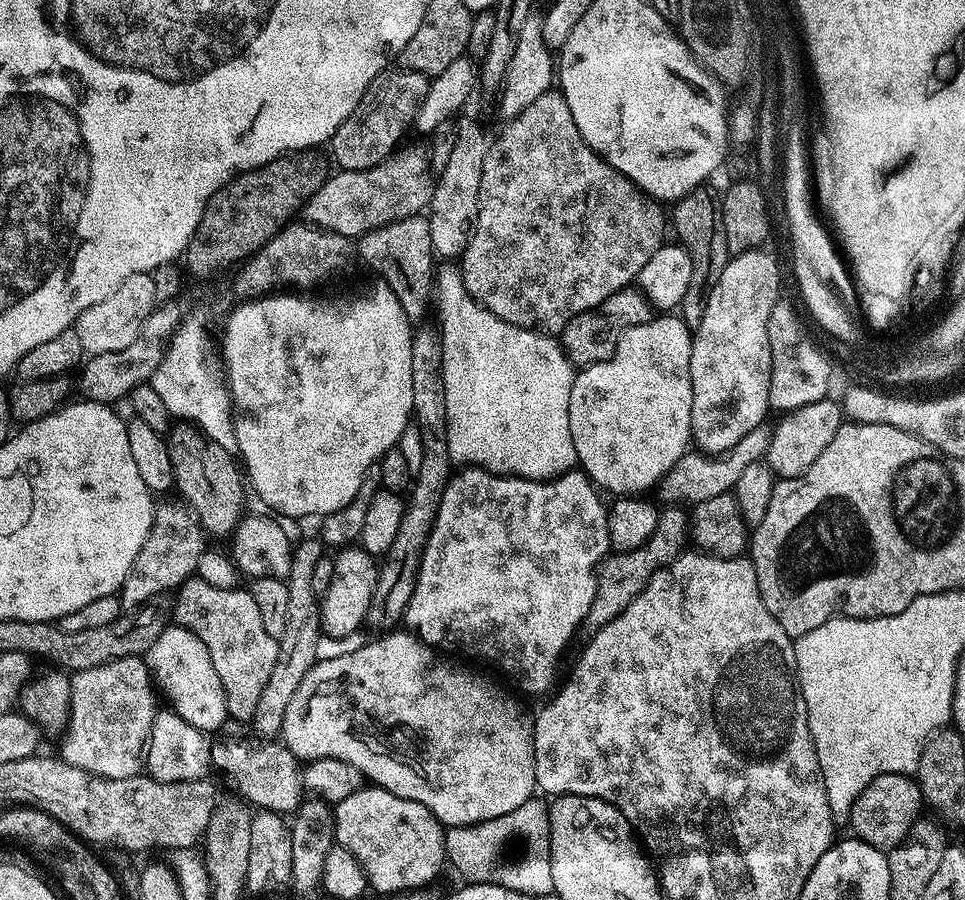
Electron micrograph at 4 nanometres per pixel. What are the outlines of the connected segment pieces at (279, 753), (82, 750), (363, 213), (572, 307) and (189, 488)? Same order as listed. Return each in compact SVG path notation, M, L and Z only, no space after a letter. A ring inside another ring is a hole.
M228 740L225 744L217 743L213 747L212 762L217 769L220 767L235 780L243 792L243 799L249 805L257 804L257 809L292 814L306 799L301 761L283 743L260 742L257 748L251 748L248 744Z
M139 655L123 656L102 666L75 672L70 679L72 706L61 759L108 780L139 775L144 766L153 722L160 710L147 661Z
M427 147L404 148L392 153L378 166L367 170L336 170L306 205L307 223L349 238L359 238L394 220L421 215L431 205L434 173Z
M550 90L546 94L542 94L540 98L534 98L534 102L530 102L530 106L526 106L526 110L522 110L516 116L511 117L507 123L508 125L501 130L500 137L489 143L486 162L482 162L482 182L478 190L478 218L476 219L476 226L472 230L470 242L466 246L463 256L459 257L458 271L464 280L466 290L480 303L482 308L490 310L507 324L556 338L564 331L570 318L599 308L607 296L629 287L637 279L639 273L636 270L636 262L622 262L622 266L618 262L608 262L608 266L602 262L602 258L606 260L606 256L610 256L610 258L618 256L618 252L606 254L606 250L610 250L608 240L612 242L612 250L616 250L616 240L620 238L616 226L620 226L620 222L622 222L622 218L618 218L616 214L620 214L622 208L628 204L626 198L630 198L632 190L628 186L630 182L626 182L626 177L618 170L614 170L614 166L606 163L584 141L578 126L574 123L574 114L570 114L570 106L566 106L563 92ZM568 272L572 272L572 296L568 296Z
M192 422L173 423L166 439L170 462L174 466L175 491L178 490L185 496L181 497L200 521L200 527L209 537L224 535L227 537L235 532L245 511L243 508L246 484L237 461L235 459L232 461L228 457L231 456L229 449L213 444Z

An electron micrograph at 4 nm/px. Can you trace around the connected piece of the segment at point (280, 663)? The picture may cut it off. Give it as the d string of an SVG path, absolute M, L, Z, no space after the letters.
M315 537L308 540L301 539L293 549L290 574L286 578L289 607L285 633L277 641L279 650L273 673L270 674L269 681L262 690L257 709L250 721L250 727L260 735L260 738L266 740L277 737L283 731L286 707L294 698L294 693L298 690L303 678L317 661L316 645L322 629L320 627L320 596L314 590L313 582L315 567L324 558L322 550L324 551L323 543Z

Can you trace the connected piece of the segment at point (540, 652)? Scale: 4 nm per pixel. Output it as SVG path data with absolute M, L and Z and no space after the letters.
M471 466L461 467L449 480L442 494L442 506L438 506L438 518L424 547L424 557L420 559L414 594L410 598L408 609L404 611L403 623L427 644L440 646L445 640L448 644L461 644L466 651L473 652L484 660L493 660L500 664L502 671L509 672L520 683L524 692L546 691L556 678L556 667L560 664L564 647L571 642L576 627L587 619L596 593L598 565L610 552L608 508L600 501L599 495L601 496L601 493L596 485L580 470L566 472L554 480L543 481L524 480L520 476L498 476Z

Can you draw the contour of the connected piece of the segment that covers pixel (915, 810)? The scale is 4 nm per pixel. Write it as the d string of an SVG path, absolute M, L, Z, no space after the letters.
M882 774L858 794L858 798L852 807L850 823L859 839L864 840L870 846L881 850L897 848L908 832L921 819L920 808L925 807L924 796L920 793L920 786L911 775Z

